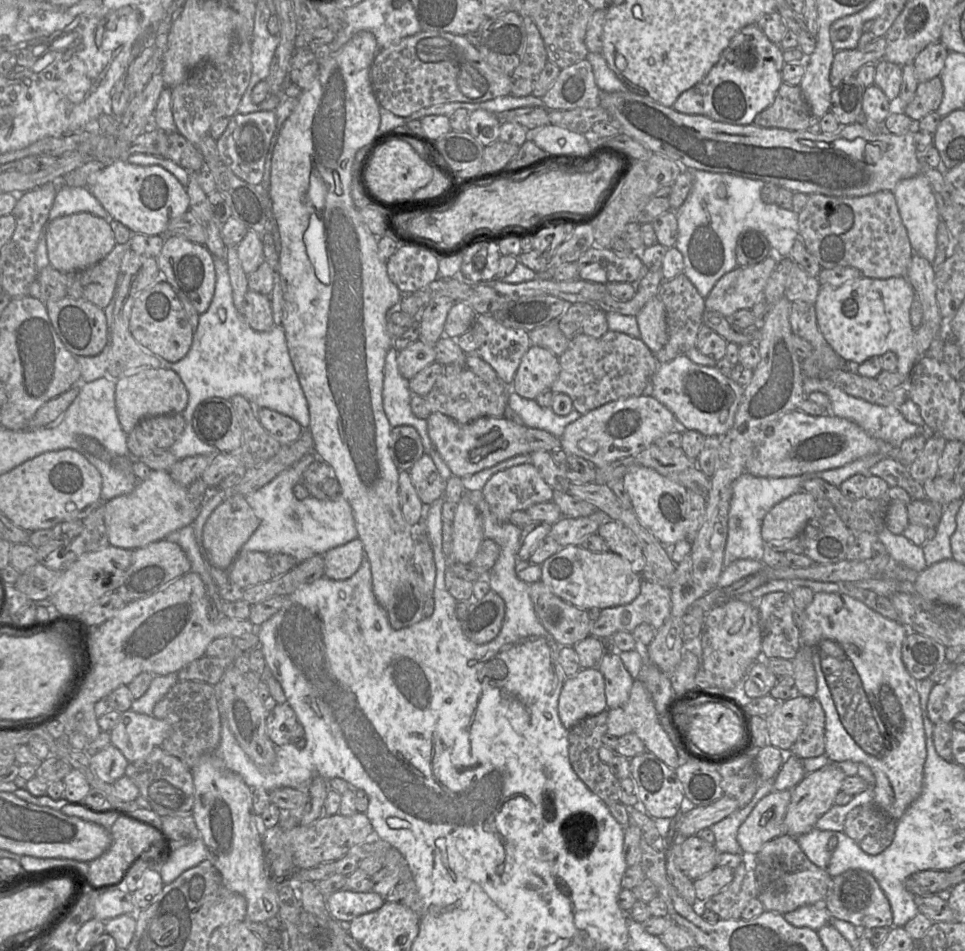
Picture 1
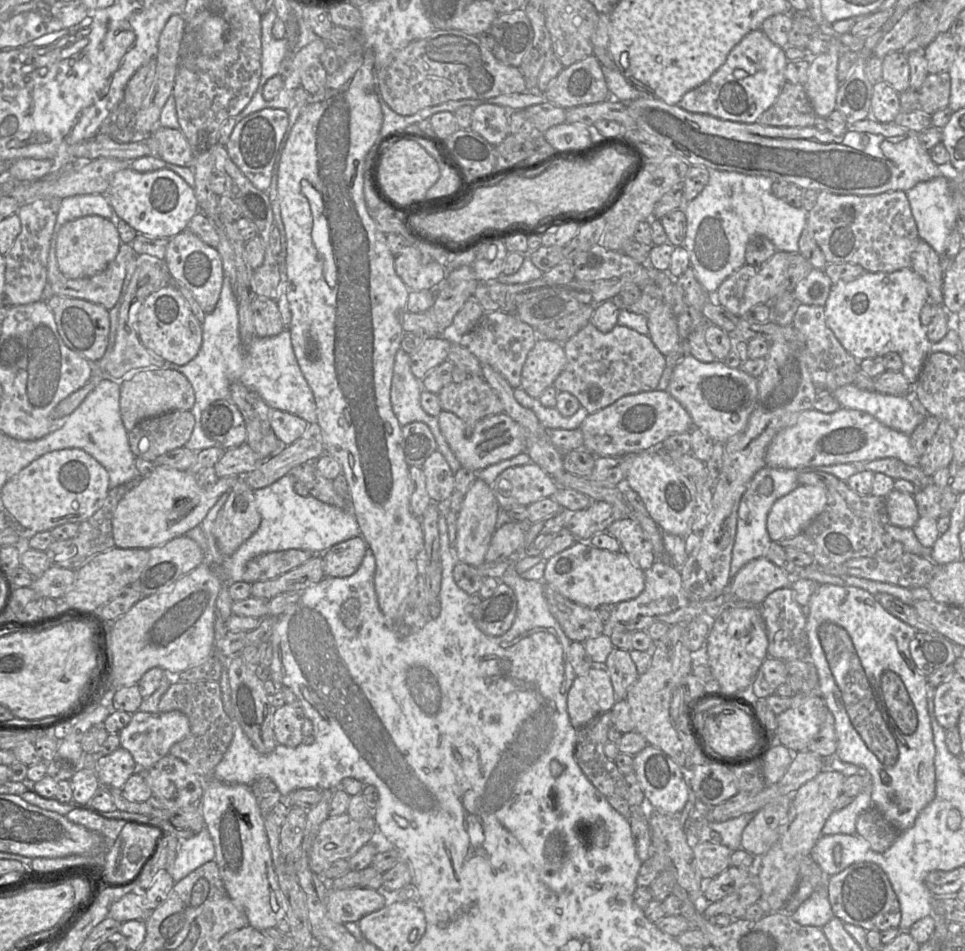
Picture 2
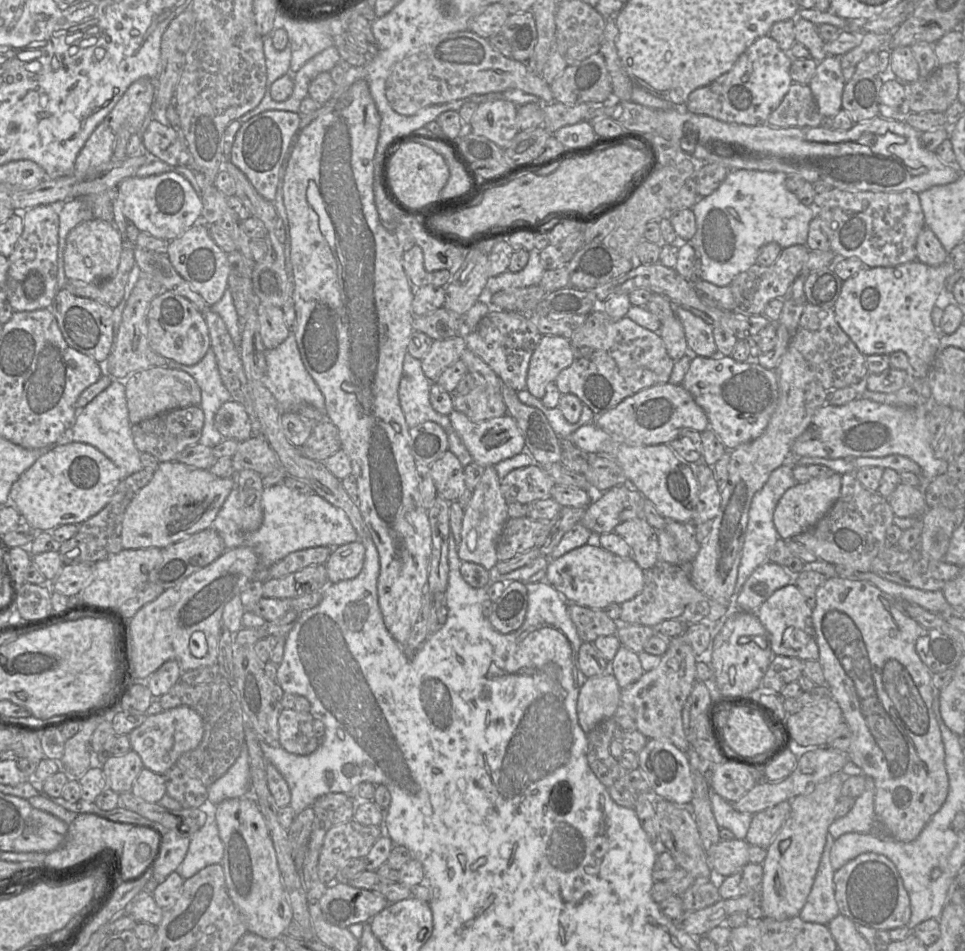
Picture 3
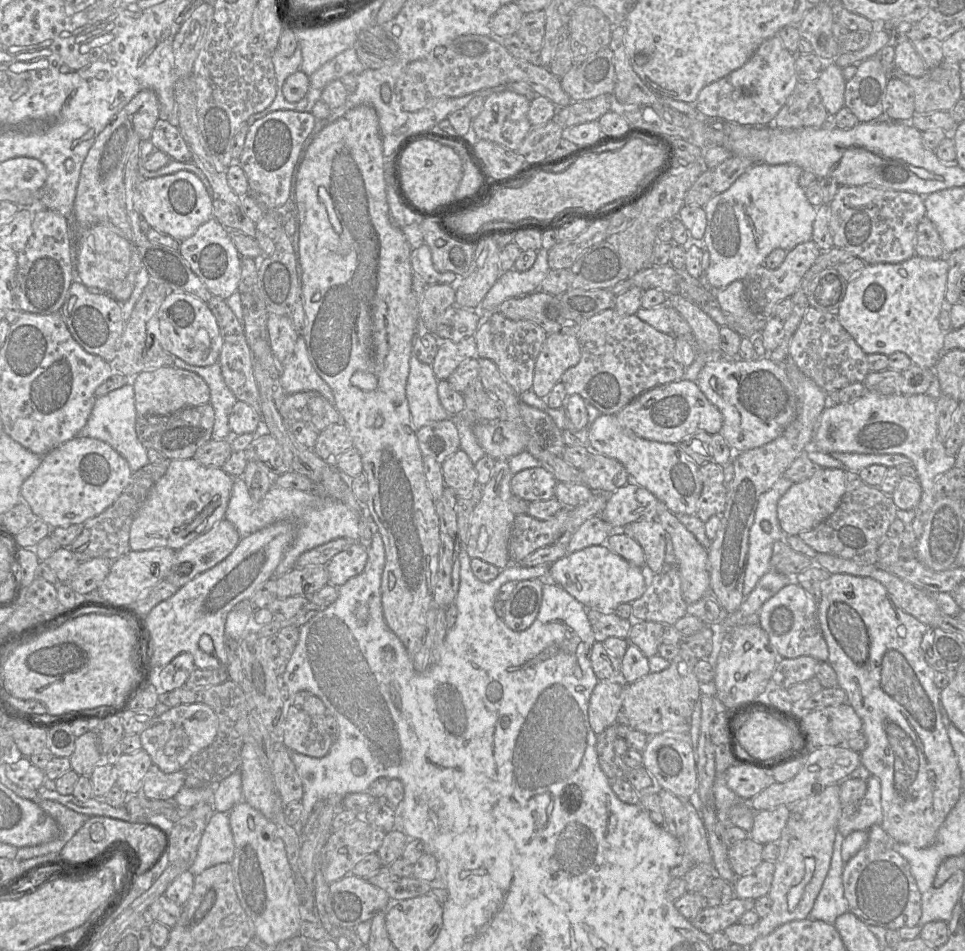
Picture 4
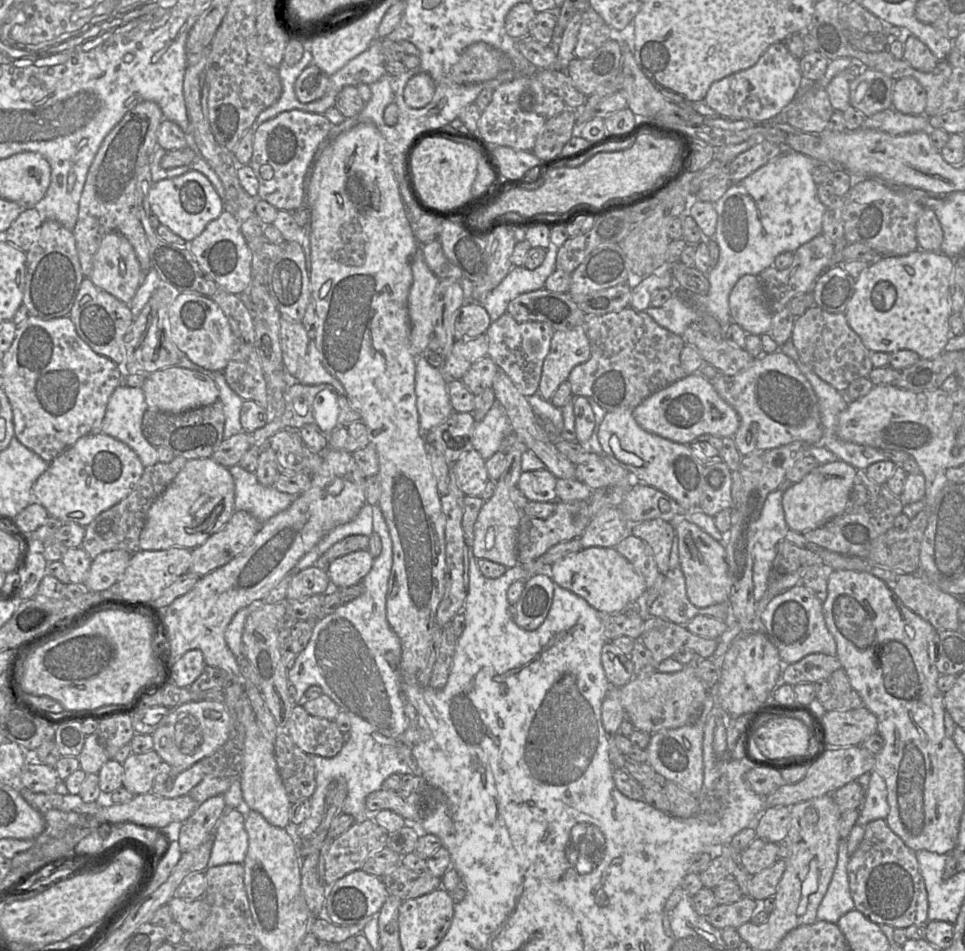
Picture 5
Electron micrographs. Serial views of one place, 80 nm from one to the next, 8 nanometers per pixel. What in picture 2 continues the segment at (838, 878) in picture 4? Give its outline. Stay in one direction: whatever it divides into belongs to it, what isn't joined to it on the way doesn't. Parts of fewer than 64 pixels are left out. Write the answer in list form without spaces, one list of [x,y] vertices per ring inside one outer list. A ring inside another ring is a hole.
[[[826,886],[815,890],[791,915],[791,918],[804,926],[822,928],[833,917],[834,913],[828,898]]]

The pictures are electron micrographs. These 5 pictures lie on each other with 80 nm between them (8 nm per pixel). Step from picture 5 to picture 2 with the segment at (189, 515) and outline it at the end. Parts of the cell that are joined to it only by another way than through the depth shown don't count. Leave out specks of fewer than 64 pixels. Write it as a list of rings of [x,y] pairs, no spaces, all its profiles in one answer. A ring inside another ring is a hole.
[[[157,465],[149,476],[142,478],[119,501],[112,519],[115,547],[150,549],[185,535],[199,526],[209,510],[227,490],[238,482],[238,476],[220,478],[210,489],[201,488],[196,476],[187,472]]]

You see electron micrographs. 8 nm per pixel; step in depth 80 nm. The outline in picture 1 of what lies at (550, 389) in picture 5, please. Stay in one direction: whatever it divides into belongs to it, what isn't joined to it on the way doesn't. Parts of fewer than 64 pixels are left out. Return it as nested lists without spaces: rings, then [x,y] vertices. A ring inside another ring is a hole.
[[[531,346],[511,383],[512,392],[526,399],[536,399],[544,390],[551,389],[559,374],[559,357],[545,348]]]

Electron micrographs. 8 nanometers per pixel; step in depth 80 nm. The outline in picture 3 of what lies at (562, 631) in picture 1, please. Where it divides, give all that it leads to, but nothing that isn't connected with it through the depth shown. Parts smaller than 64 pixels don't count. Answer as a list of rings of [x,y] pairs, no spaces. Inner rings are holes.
[[[568,603],[568,612],[583,643],[592,643],[601,636],[616,635],[620,624],[603,610]]]

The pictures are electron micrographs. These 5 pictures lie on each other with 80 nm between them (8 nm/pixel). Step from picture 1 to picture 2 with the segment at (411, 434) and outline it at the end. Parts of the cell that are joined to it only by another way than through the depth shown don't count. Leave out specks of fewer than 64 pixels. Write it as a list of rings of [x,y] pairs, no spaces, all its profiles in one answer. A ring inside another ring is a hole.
[[[412,422],[401,427],[400,446],[410,467],[421,467],[437,451],[437,443],[430,428],[422,422]]]

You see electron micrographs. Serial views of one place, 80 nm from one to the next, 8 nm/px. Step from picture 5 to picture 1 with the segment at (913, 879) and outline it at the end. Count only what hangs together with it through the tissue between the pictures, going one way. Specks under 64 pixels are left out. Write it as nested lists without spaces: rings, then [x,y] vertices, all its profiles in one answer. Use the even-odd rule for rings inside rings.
[[[848,870],[833,877],[825,902],[832,917],[847,921],[858,928],[894,927],[889,900],[874,876],[864,870]]]

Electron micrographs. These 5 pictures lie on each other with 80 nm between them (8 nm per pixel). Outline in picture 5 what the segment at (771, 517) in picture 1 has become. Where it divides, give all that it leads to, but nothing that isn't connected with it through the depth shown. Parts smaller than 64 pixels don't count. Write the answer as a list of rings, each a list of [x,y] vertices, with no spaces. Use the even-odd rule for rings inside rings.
[[[837,459],[820,464],[802,480],[792,483],[784,492],[782,506],[785,521],[790,530],[804,533],[823,526],[841,514],[847,506],[857,469],[847,462]]]

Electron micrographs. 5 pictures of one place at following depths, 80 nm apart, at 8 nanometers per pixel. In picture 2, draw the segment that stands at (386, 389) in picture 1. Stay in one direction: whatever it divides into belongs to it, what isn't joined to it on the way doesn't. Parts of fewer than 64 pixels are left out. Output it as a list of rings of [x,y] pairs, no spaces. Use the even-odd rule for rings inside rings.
[[[399,349],[395,356],[390,390],[393,413],[401,426],[412,422],[426,424],[436,440],[437,451],[444,456],[455,474],[462,468],[461,464],[441,433],[437,417],[427,414],[422,409],[420,403],[422,391],[421,380],[418,380],[411,372],[409,354]]]

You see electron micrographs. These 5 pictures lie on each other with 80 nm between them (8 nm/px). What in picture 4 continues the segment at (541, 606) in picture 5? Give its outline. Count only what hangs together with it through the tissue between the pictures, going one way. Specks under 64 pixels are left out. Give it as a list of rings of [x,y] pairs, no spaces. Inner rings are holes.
[[[541,579],[517,582],[504,603],[504,616],[501,618],[508,628],[520,632],[533,624],[541,607],[543,585]]]

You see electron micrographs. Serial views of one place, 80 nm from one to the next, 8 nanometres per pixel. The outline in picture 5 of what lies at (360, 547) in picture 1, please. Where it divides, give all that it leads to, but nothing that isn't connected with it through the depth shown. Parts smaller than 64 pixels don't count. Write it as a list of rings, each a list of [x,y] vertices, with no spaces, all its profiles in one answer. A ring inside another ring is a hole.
[[[367,549],[332,560],[325,565],[332,588],[347,588],[361,583],[371,570],[373,562],[374,558]]]

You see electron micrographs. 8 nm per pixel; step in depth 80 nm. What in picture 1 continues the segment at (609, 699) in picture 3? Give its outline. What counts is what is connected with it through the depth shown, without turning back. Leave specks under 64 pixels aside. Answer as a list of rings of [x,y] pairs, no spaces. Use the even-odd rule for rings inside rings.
[[[597,667],[581,669],[567,677],[558,700],[558,714],[565,728],[607,710],[605,681]]]

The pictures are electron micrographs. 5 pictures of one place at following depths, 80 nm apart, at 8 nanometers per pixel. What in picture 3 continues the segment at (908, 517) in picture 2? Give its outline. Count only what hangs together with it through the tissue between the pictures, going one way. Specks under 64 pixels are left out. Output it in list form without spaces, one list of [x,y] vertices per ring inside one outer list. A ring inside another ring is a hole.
[[[900,482],[886,498],[895,516],[923,517],[928,509],[920,488],[909,484]]]

